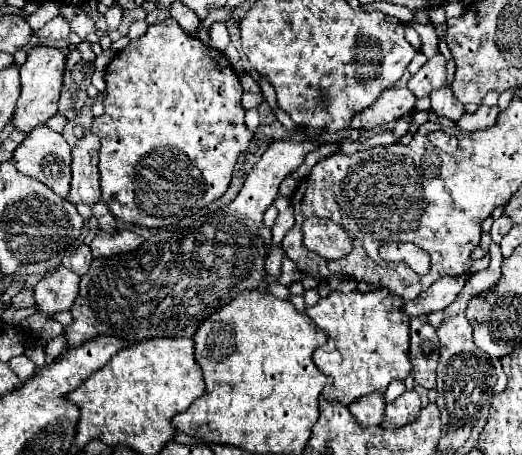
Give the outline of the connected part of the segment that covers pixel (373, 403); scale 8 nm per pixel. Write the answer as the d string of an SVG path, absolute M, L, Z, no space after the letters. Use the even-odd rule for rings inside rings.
M368 394L350 404L350 412L362 426L380 426L384 418L384 394Z

